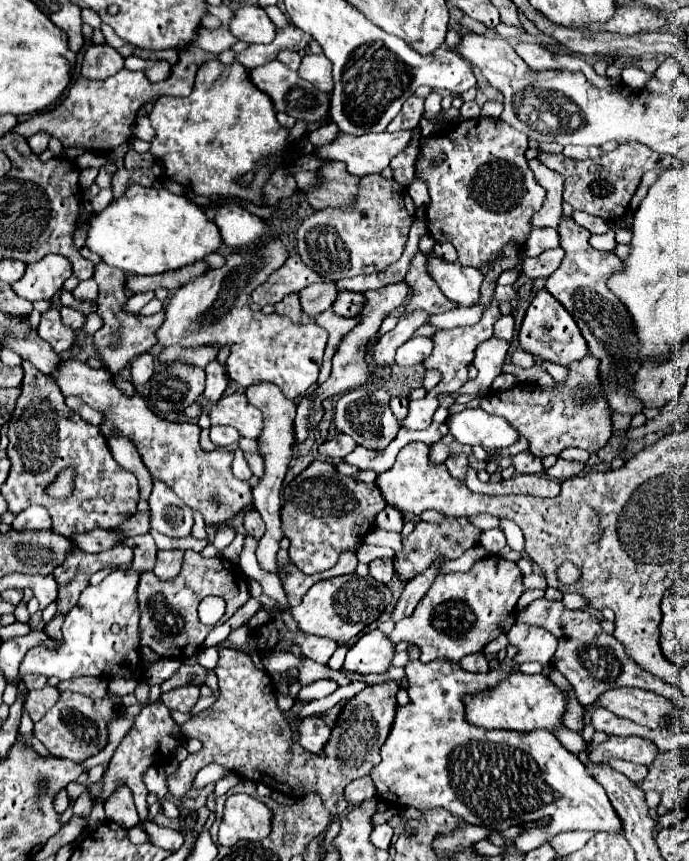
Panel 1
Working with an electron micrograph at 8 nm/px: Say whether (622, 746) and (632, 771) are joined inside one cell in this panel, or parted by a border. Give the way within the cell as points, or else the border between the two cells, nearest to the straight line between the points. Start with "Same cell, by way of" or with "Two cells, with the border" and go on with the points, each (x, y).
Two cells, with the border (607, 762), (610, 759), (610, 757), (613, 756), (616, 759), (648, 766)

